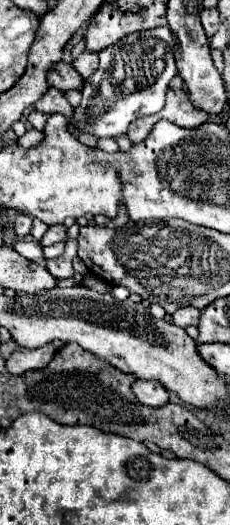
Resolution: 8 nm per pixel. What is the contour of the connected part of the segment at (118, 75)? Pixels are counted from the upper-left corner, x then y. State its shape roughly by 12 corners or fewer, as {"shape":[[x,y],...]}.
{"shape":[[168,26],[102,50],[68,126],[118,138],[166,104]]}

